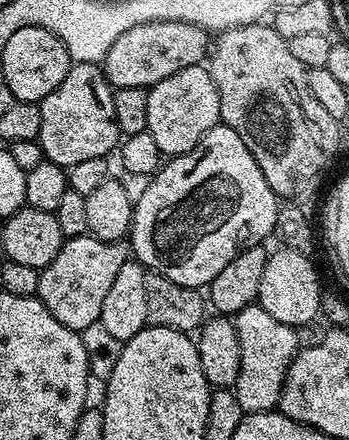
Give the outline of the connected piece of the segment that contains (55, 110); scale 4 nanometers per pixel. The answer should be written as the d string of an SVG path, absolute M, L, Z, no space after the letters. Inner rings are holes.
M75 62L68 68L65 80L39 103L41 132L38 142L44 159L70 168L81 160L107 158L120 145L121 131L115 111L115 90L98 62Z

